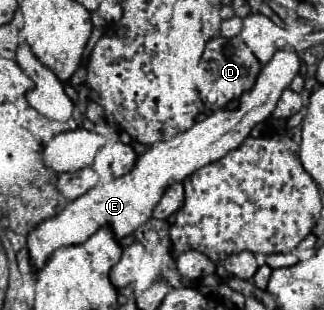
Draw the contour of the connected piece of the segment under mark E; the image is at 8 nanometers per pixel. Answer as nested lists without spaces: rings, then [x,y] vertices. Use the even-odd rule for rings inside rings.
[[[277,51],[273,59],[263,67],[255,87],[241,97],[241,105],[237,111],[225,111],[217,109],[203,121],[195,123],[189,131],[177,133],[175,137],[167,141],[155,143],[147,153],[143,153],[135,165],[135,169],[119,179],[113,179],[109,183],[99,183],[97,187],[89,189],[85,195],[71,201],[59,215],[41,221],[33,231],[27,235],[27,251],[29,251],[29,263],[33,267],[33,277],[29,283],[35,283],[35,273],[39,273],[49,257],[67,245],[81,245],[85,243],[95,231],[101,227],[111,227],[115,233],[115,239],[123,239],[127,235],[133,235],[143,223],[151,219],[151,213],[155,205],[159,203],[165,189],[177,181],[183,181],[197,169],[219,161],[229,151],[237,149],[249,131],[265,121],[271,111],[275,109],[281,93],[291,85],[293,77],[299,73],[299,57],[293,51]]]

